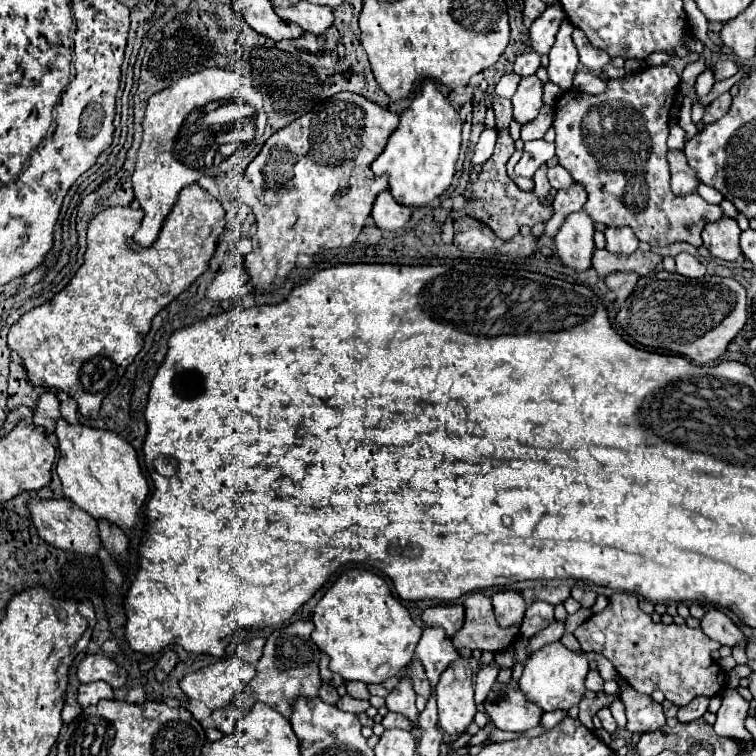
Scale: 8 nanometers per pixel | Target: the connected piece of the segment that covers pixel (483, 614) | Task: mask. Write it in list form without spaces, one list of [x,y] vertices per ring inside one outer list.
[[[471,593],[465,601],[465,623],[463,627],[451,637],[455,649],[461,649],[461,647],[467,647],[467,649],[479,649],[479,651],[491,651],[491,653],[497,653],[497,651],[503,651],[507,649],[509,645],[515,643],[515,639],[519,637],[519,625],[515,627],[499,627],[499,623],[495,621],[495,615],[493,615],[493,605],[491,605],[491,599],[483,593]]]

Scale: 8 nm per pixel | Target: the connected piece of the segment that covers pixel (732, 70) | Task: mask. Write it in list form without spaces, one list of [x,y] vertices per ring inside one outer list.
[[[721,59],[715,63],[713,67],[713,77],[715,81],[723,81],[723,79],[729,79],[737,73],[737,65],[731,61],[731,59]]]

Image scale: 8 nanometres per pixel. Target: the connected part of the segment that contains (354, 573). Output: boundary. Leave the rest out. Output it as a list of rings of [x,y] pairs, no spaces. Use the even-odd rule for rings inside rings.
[[[347,569],[323,599],[317,603],[313,613],[315,631],[311,639],[317,647],[329,655],[329,669],[339,673],[345,681],[363,681],[363,683],[383,683],[385,679],[401,673],[411,661],[415,645],[421,639],[421,627],[417,627],[409,615],[409,611],[393,597],[389,585],[379,575],[367,569]]]

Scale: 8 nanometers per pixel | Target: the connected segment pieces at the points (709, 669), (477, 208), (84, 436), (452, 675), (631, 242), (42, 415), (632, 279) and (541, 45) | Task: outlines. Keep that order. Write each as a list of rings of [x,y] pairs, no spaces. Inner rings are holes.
[[[611,595],[607,609],[595,613],[581,627],[577,627],[575,637],[583,651],[605,655],[635,691],[651,695],[655,689],[659,689],[665,699],[677,707],[687,705],[695,697],[719,695],[725,689],[725,683],[721,681],[721,667],[715,665],[711,657],[711,653],[721,645],[709,639],[699,627],[691,629],[675,623],[653,623],[651,615],[639,609],[635,595]]]
[[[495,97],[493,99],[493,111],[495,111],[495,129],[499,133],[494,153],[489,161],[481,167],[477,181],[473,181],[473,183],[467,185],[467,189],[463,193],[465,201],[463,201],[463,205],[459,209],[455,209],[451,213],[451,219],[457,219],[461,215],[469,215],[473,219],[479,219],[487,227],[491,227],[491,231],[495,231],[495,235],[499,239],[505,239],[507,241],[513,235],[517,235],[523,225],[533,227],[537,223],[545,223],[547,219],[551,219],[553,209],[543,207],[533,191],[531,193],[525,193],[525,191],[517,189],[517,185],[507,175],[506,164],[515,151],[515,141],[509,135],[509,123],[513,119],[511,101],[509,99],[503,99],[503,97]]]
[[[65,419],[57,421],[55,435],[59,439],[59,461],[57,461],[57,475],[63,483],[63,493],[67,499],[71,499],[77,507],[87,511],[95,519],[107,519],[121,529],[133,529],[139,519],[139,509],[145,503],[145,497],[149,493],[147,481],[141,473],[139,459],[135,455],[135,449],[117,433],[105,431],[105,429],[91,429],[83,427],[79,423],[71,425]]]
[[[457,659],[447,667],[435,687],[439,707],[439,727],[457,735],[473,721],[477,707],[473,701],[473,669],[467,659]]]
[[[607,227],[605,229],[605,249],[613,255],[631,255],[639,241],[629,227]]]
[[[43,393],[37,399],[37,407],[33,409],[33,423],[35,425],[45,425],[45,423],[53,423],[61,417],[59,413],[59,401],[53,393]]]
[[[611,273],[605,277],[605,285],[615,293],[615,303],[625,301],[637,281],[639,281],[639,275],[635,273]]]
[[[551,5],[547,7],[547,11],[535,19],[535,23],[529,29],[529,37],[531,37],[531,49],[539,55],[547,55],[549,49],[555,43],[555,35],[559,31],[559,25],[563,21],[565,13],[561,9],[561,5]]]

